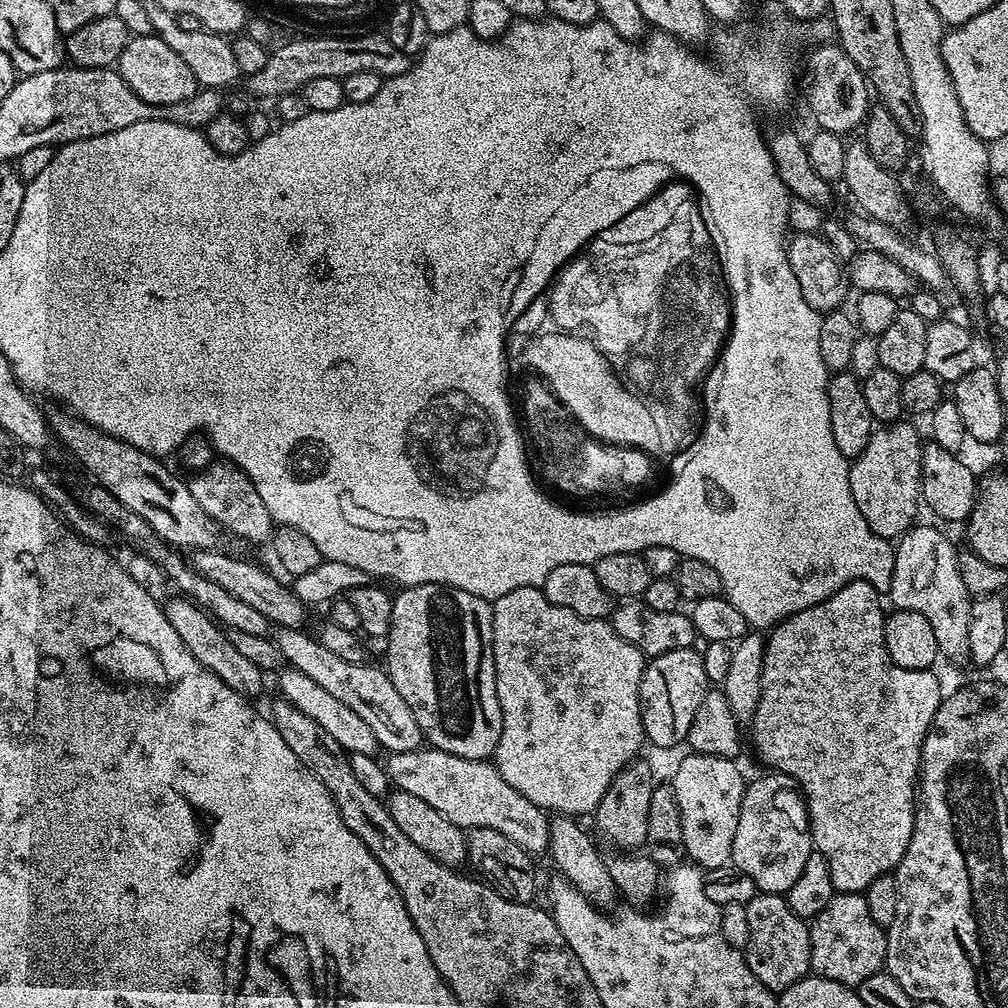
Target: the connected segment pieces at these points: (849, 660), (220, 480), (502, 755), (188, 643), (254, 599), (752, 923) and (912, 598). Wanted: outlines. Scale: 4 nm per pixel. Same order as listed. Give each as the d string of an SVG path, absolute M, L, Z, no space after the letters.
M855 580L846 586L842 586L842 590L838 590L830 598L826 598L822 602L818 602L818 606L810 606L806 610L802 610L798 614L794 614L790 618L780 621L767 633L766 643L764 646L764 661L760 667L762 670L762 694L758 698L758 710L752 715L750 727L752 727L752 744L756 747L756 752L760 755L760 760L764 764L769 764L769 769L775 770L777 773L786 775L790 779L795 780L805 801L808 809L808 827L812 829L812 843L815 851L822 854L822 858L826 858L826 862L830 866L830 878L832 879L832 887L837 893L841 892L858 892L864 893L870 886L870 882L874 882L874 878L891 873L898 866L898 862L902 858L902 854L906 854L906 846L910 846L910 834L914 830L914 818L916 817L916 793L918 791L918 777L920 775L920 755L922 754L922 746L926 734L932 725L934 714L938 710L942 699L942 691L940 692L940 680L935 676L932 670L906 670L902 666L898 666L890 658L890 654L886 650L886 638L884 637L884 618L885 609L880 609L881 593L874 586L870 586L870 582L865 580Z
M213 462L208 468L197 471L187 481L190 494L194 494L194 502L202 506L202 510L216 524L219 524L225 533L237 536L240 540L249 540L252 544L267 545L272 539L274 521L270 510L266 510L266 502L254 490L254 482L241 468L227 462Z
M519 588L510 590L510 594L502 594L492 604L492 657L496 668L496 689L500 703L500 721L502 734L498 738L498 746L494 753L494 763L502 778L514 786L518 794L522 794L530 802L534 802L549 814L559 814L573 818L584 818L584 815L595 813L602 802L606 790L614 782L614 778L629 764L637 759L636 751L645 747L646 737L640 713L640 679L644 673L646 657L638 649L630 646L626 638L618 638L608 620L591 620L574 614L574 610L566 610L566 606L554 606L550 598L540 588Z
M188 598L179 599L172 600L169 604L165 603L163 609L170 626L174 626L178 638L182 638L186 650L190 650L190 654L194 654L194 658L198 658L198 662L206 670L222 678L222 682L226 682L230 690L234 690L239 696L255 698L264 688L265 673L254 662L241 655L236 647L231 646L227 641L225 629L217 624L199 604Z
M196 550L191 553L190 563L202 578L222 586L222 590L234 594L234 598L242 598L246 606L254 606L254 610L266 614L269 625L279 626L284 630L300 630L305 627L309 609L295 596L287 583L279 580L279 575L271 576L264 568L251 564L248 560L239 560L236 556L227 556L224 550Z
M760 892L746 905L749 938L743 949L744 960L754 978L773 992L786 991L794 982L809 975L812 967L812 933L809 925L790 910L787 899L774 892Z
M913 526L909 528L903 536L899 537L898 543L895 545L896 557L894 558L894 570L892 571L890 597L892 596L893 605L896 608L914 610L918 614L922 614L922 618L926 618L926 622L930 622L930 627L934 630L934 638L938 638L938 650L943 659L965 659L968 656L970 626L966 615L966 593L960 573L960 561L955 551L953 553L940 552L940 532L938 529L920 527Z

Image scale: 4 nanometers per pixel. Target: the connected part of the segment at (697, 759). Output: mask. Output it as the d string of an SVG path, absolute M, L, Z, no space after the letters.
M688 754L676 768L672 792L676 795L676 805L680 807L680 825L684 839L682 848L687 859L704 870L719 870L732 859L734 830L738 830L738 814L742 810L742 798L746 787L746 779L744 780L736 763L735 759L727 760L721 756Z

